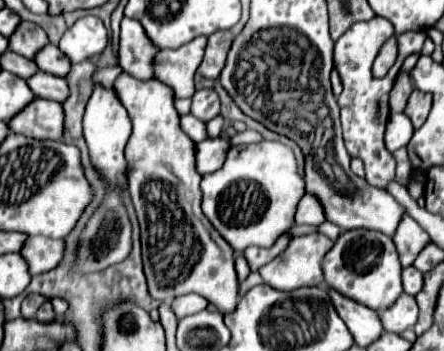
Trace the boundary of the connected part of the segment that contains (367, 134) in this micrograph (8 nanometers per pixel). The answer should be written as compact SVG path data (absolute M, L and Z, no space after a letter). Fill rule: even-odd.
M371 18L369 22L357 22L355 26L351 26L337 42L335 42L335 50L333 50L333 62L335 68L341 76L343 89L341 94L337 96L339 108L341 108L341 126L343 126L343 138L345 138L345 148L351 156L363 160L365 164L365 178L367 182L371 182L371 186L377 188L387 188L389 182L395 180L395 158L393 154L385 148L383 142L383 134L385 134L385 126L389 120L389 92L395 84L395 78L401 70L403 60L413 54L413 52L421 52L423 40L427 38L427 34L423 30L419 32L405 32L401 34L399 40L399 56L397 62L393 64L393 68L387 72L385 78L375 80L371 74L371 66L373 60L379 52L379 48L383 46L383 42L393 36L393 26L391 22L387 22L385 18Z

